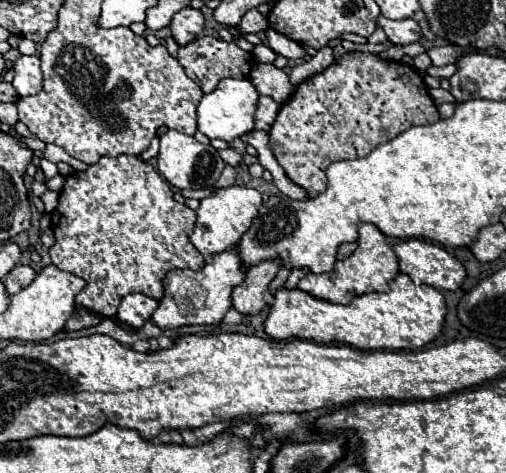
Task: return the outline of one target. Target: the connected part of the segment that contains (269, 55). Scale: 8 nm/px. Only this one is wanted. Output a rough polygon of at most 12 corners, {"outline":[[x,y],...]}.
{"outline":[[256,45],[252,55],[260,63],[274,63],[276,53],[268,45]]}

